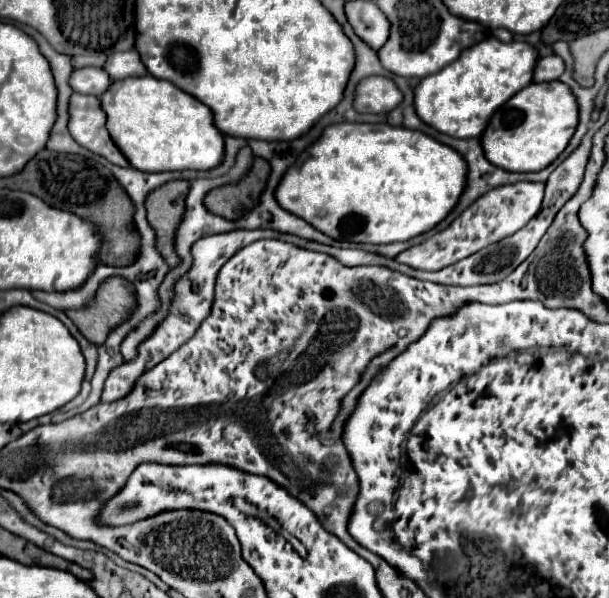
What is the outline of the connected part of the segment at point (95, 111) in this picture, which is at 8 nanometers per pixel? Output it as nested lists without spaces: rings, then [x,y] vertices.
[[[73,93],[69,101],[69,113],[69,131],[79,145],[105,157],[113,165],[129,167],[129,161],[107,131],[107,115],[101,107],[99,97]]]

